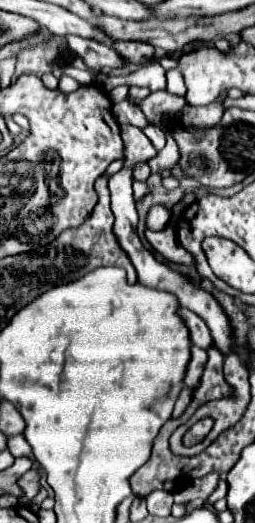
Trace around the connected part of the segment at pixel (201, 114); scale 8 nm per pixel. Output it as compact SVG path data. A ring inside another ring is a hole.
M216 99L214 103L206 105L206 107L190 107L186 105L180 113L178 113L178 119L182 125L188 125L188 127L198 127L198 129L204 129L204 127L212 127L216 125L216 121L220 121L224 109L220 105L220 99Z

